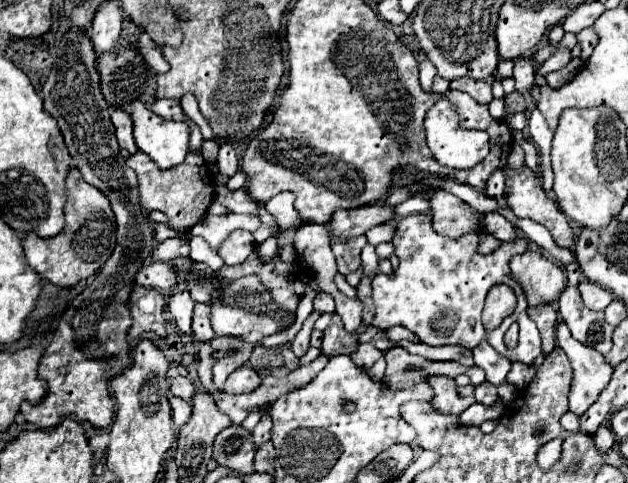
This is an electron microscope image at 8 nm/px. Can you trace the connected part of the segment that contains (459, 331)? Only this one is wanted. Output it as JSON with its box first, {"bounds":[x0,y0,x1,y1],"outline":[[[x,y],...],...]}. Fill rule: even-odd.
{"bounds":[372,214,542,364],"outline":[[[414,214],[398,222],[392,242],[400,266],[394,270],[392,278],[382,274],[372,280],[372,300],[376,308],[372,326],[380,330],[388,330],[396,324],[406,326],[420,338],[420,342],[430,346],[458,344],[474,348],[480,344],[480,340],[488,340],[496,352],[504,354],[512,362],[522,364],[532,364],[542,354],[540,334],[536,324],[528,318],[522,288],[510,278],[508,270],[510,258],[528,250],[528,242],[522,236],[516,236],[512,242],[500,242],[500,246],[490,254],[480,254],[476,252],[480,242],[478,232],[468,232],[460,238],[446,238],[436,234],[430,214]],[[496,284],[510,286],[516,292],[518,304],[514,314],[510,314],[496,330],[484,332],[480,314],[488,290]],[[514,320],[520,324],[520,340],[516,348],[508,350],[502,336]]]}

